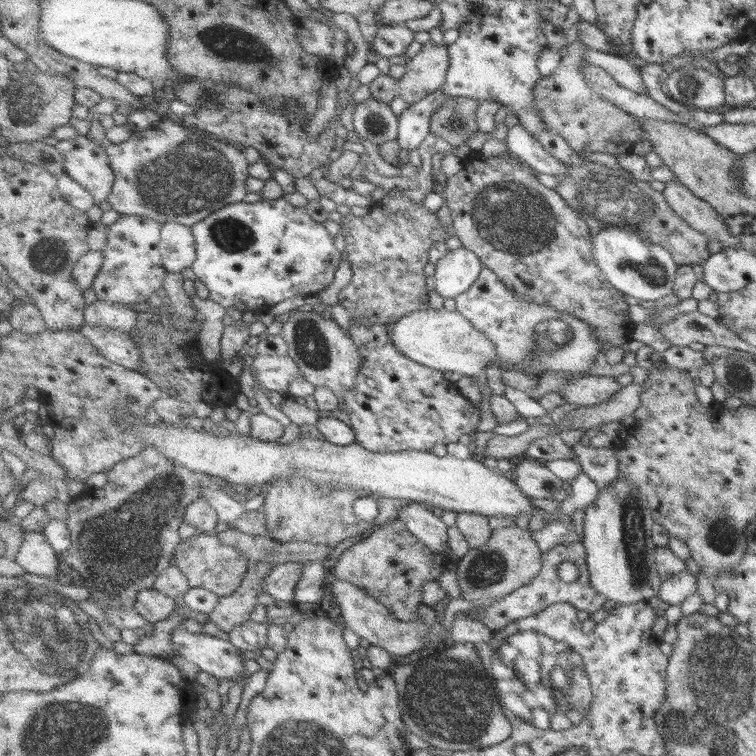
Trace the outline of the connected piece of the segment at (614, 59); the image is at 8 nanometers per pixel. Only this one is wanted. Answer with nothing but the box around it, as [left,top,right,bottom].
[587,48,647,95]

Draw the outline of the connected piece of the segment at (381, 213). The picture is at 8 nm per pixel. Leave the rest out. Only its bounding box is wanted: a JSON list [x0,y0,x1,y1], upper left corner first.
[339,189,456,324]

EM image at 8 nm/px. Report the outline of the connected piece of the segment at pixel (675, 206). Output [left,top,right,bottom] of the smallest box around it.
[662,178,744,249]

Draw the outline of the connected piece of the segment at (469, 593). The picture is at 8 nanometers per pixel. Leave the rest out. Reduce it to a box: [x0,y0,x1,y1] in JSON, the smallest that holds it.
[457,525,544,601]

